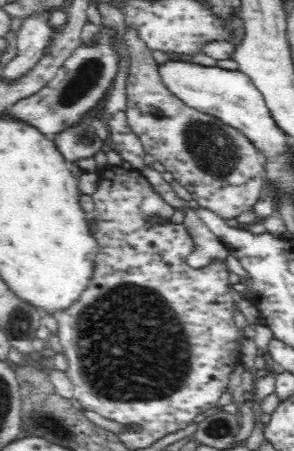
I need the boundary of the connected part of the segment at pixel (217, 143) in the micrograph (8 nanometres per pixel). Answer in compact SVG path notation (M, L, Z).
M129 25L125 31L126 51L131 55L131 65L125 93L127 96L126 120L133 134L140 139L146 154L165 166L173 174L175 181L186 187L203 209L217 213L223 219L238 218L242 213L253 211L262 196L265 185L265 156L251 139L247 139L239 129L225 125L214 115L197 113L195 108L185 105L173 95L163 83L157 71L157 55L139 39L138 29Z

